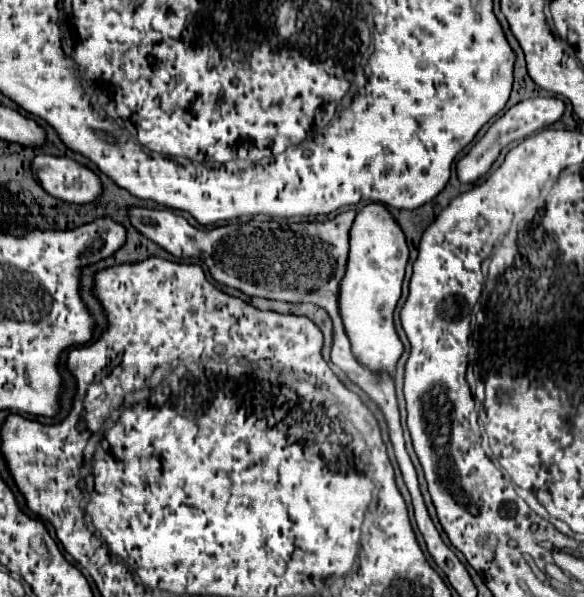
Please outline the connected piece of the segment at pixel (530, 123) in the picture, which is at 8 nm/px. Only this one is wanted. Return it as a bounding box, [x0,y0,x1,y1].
[457,97,565,184]

